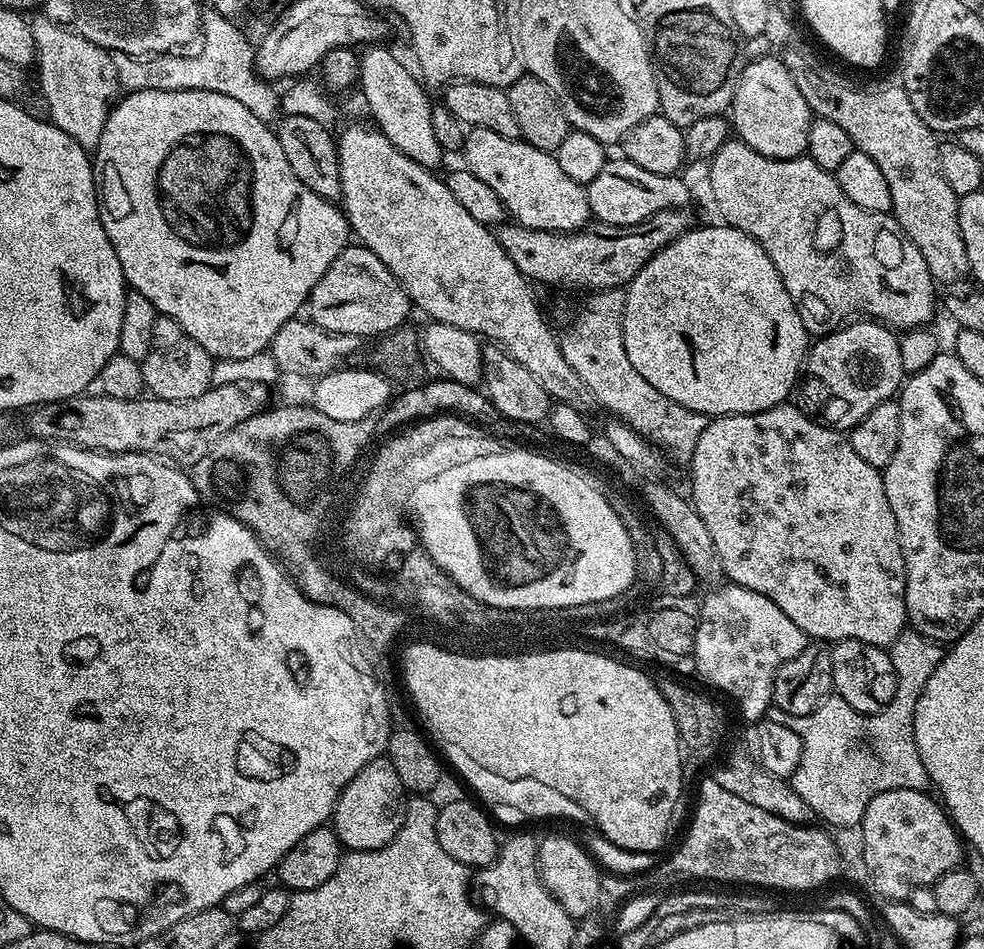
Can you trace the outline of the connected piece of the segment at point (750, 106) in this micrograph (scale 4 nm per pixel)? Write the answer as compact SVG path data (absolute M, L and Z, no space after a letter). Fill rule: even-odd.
M771 54L745 63L732 99L730 124L746 146L758 150L758 154L766 154L771 160L805 155L813 119L812 107L802 98L802 90L794 86L794 78L790 78L783 59Z

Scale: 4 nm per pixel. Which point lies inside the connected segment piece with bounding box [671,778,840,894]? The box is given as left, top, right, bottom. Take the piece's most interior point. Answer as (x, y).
(729, 838)

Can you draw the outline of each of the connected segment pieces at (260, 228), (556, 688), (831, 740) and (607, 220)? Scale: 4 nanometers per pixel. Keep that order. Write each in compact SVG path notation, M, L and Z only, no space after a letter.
M142 90L141 92L129 92L123 98L125 100L122 101L123 99L121 99L108 114L108 121L102 130L100 145L94 150L94 171L96 174L96 201L100 207L102 226L114 246L114 254L118 254L118 262L122 266L122 274L127 287L138 294L146 294L146 298L150 298L150 302L159 315L173 316L182 326L185 337L205 348L216 360L250 358L254 354L265 351L271 345L274 334L278 334L281 326L287 320L293 319L299 313L296 312L299 308L301 311L307 305L308 296L314 290L314 286L318 286L322 274L326 274L326 270L332 265L334 258L338 258L340 252L348 247L350 243L348 217L333 201L314 194L314 190L310 190L310 186L306 186L297 178L294 170L290 170L290 162L286 162L286 154L282 154L282 146L278 142L275 131L265 121L259 120L254 114L250 114L250 110L246 110L246 106L242 106L242 102L234 102L234 98L230 98L226 94L214 94L210 90Z
M435 642L428 644L412 644L404 652L404 680L408 683L408 692L416 703L416 708L424 717L425 725L435 724L447 740L451 740L458 749L470 754L479 765L485 765L491 770L499 769L503 774L510 770L518 776L534 776L548 784L556 785L561 792L581 799L594 814L592 822L601 834L614 842L614 845L624 847L628 851L659 853L664 839L668 836L668 823L676 812L676 803L680 800L680 787L684 784L685 765L682 763L680 735L674 714L670 710L668 700L662 698L660 685L651 680L640 668L631 668L612 656L599 656L596 652L583 652L583 647L554 649L548 652L524 652L520 655L469 655L457 652L455 656L448 655L446 649L440 648Z
M905 630L890 646L890 655L896 671L896 693L885 708L872 715L856 712L837 694L829 694L814 711L805 716L786 714L786 710L775 706L769 708L767 719L782 722L782 726L790 726L790 730L794 730L798 738L802 738L802 758L798 762L798 770L794 770L790 777L790 783L803 802L810 806L813 817L821 816L825 825L855 829L864 821L866 806L870 806L870 802L878 794L895 788L929 791L930 781L926 766L922 766L918 742L914 742L914 706L918 706L918 698L926 686L926 681L929 680L930 674L934 674L944 654L945 649L937 641L926 638L921 632Z
M623 158L605 159L602 171L586 186L589 213L601 224L629 228L667 208L687 209L692 192L679 175L659 176Z

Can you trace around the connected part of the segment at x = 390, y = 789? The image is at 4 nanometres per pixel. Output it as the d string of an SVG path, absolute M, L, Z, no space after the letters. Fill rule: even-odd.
M386 758L371 760L361 772L354 774L351 782L340 792L336 807L332 809L330 824L345 849L354 852L374 850L386 846L392 841L394 834L398 834L404 821L405 807L406 789L398 778L398 770L394 770L394 766Z

